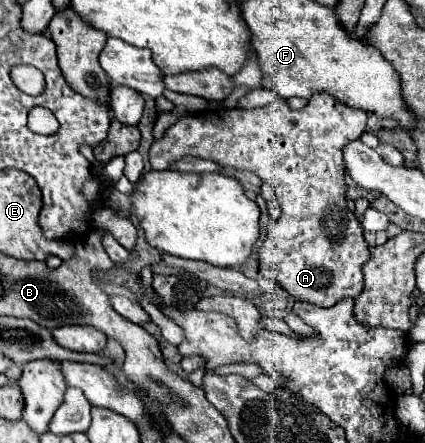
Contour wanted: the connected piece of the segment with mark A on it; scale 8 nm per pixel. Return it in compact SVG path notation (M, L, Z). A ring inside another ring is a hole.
M328 92L314 94L306 108L290 110L284 98L278 98L262 108L234 108L234 110L208 110L202 114L182 116L176 124L172 124L164 138L154 142L150 148L150 164L154 170L168 170L172 162L182 160L186 156L212 160L222 166L252 170L264 182L272 184L276 200L282 206L282 216L272 222L268 238L260 250L260 266L262 274L270 280L278 280L284 292L292 296L296 302L310 302L316 306L334 306L342 302L342 298L356 298L362 292L362 264L370 258L370 250L364 242L364 230L356 220L354 212L346 206L346 182L344 182L344 160L342 148L358 140L366 126L366 112L358 108L350 108L344 102L338 102Z

